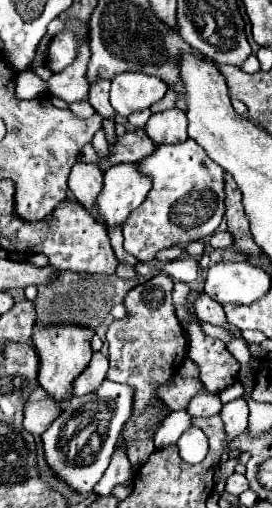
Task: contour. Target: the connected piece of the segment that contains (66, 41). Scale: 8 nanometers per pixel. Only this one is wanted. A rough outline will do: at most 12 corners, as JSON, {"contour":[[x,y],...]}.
{"contour":[[58,33],[48,49],[46,67],[60,73],[74,61],[78,41]]}

